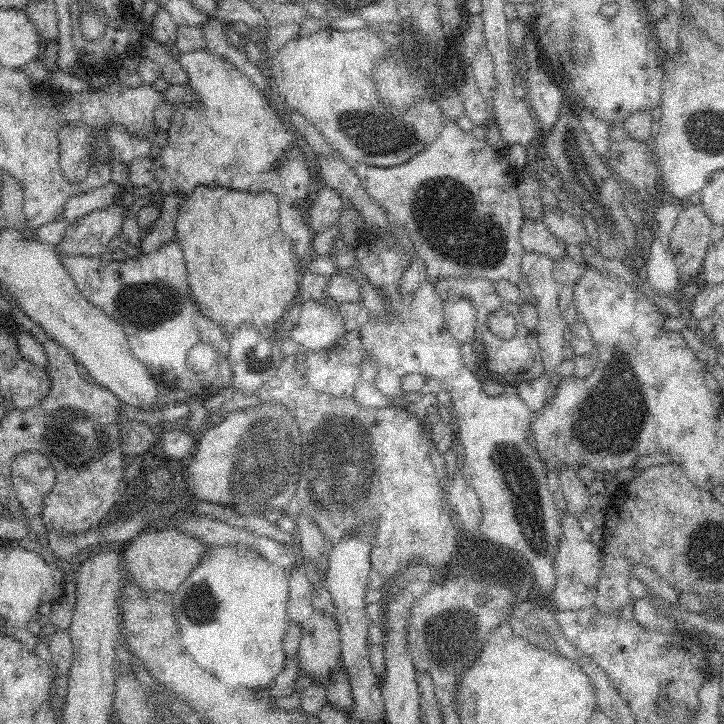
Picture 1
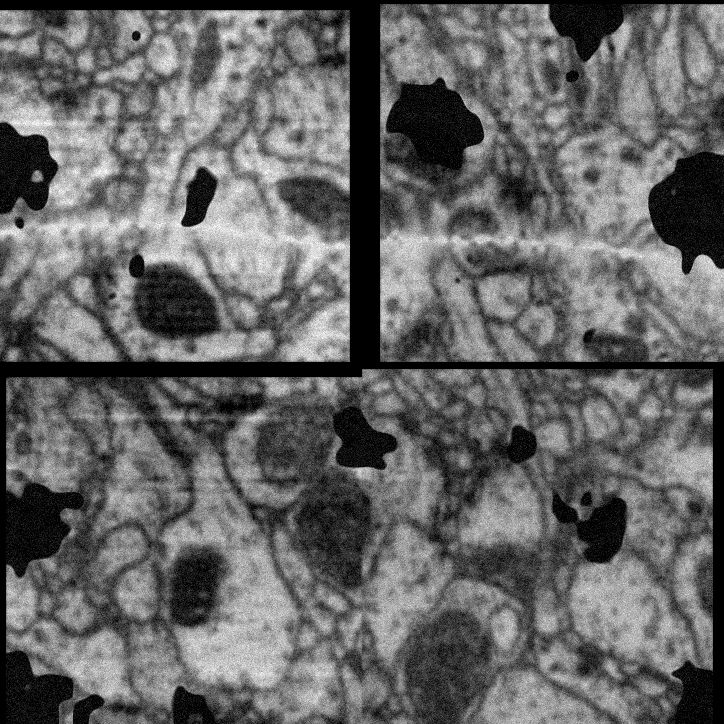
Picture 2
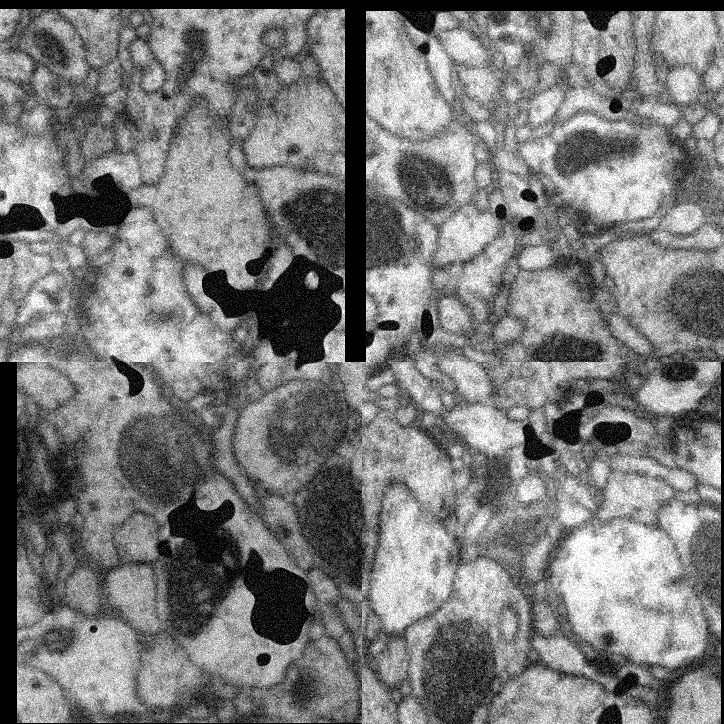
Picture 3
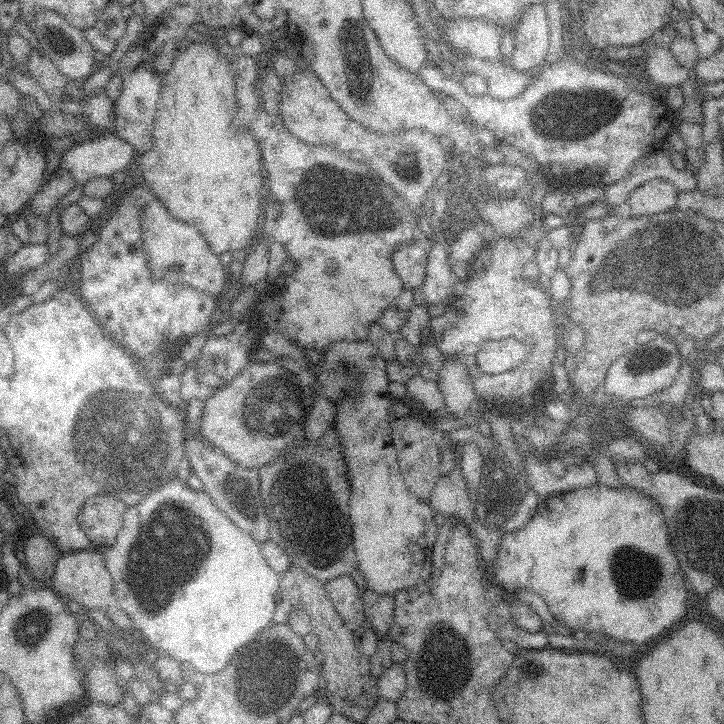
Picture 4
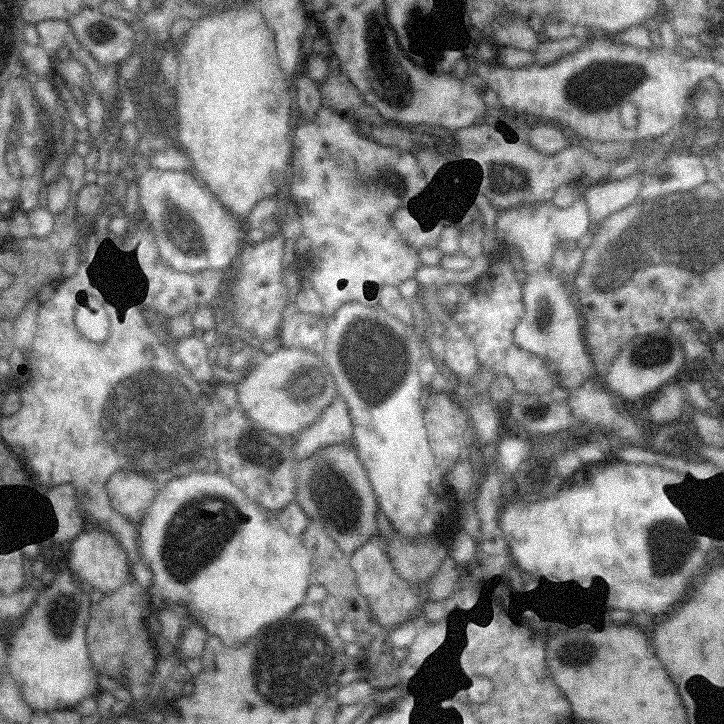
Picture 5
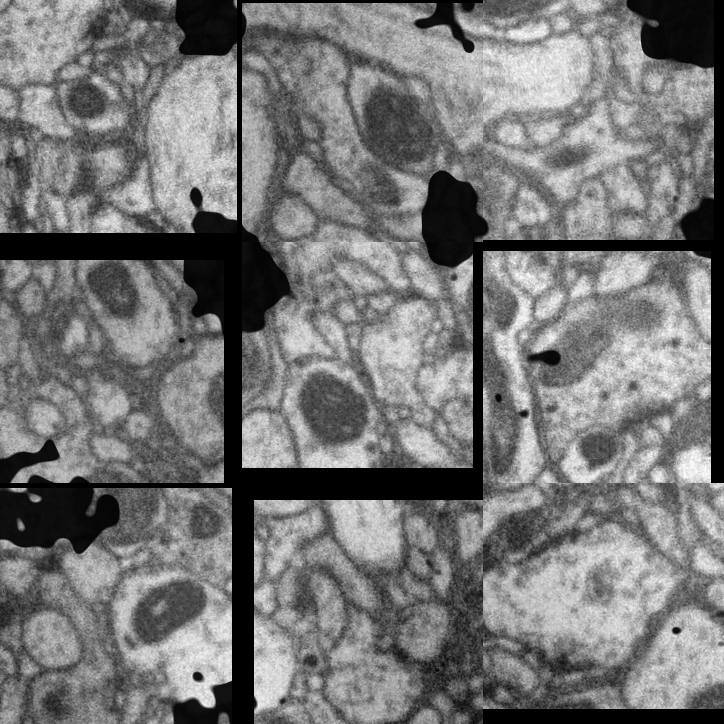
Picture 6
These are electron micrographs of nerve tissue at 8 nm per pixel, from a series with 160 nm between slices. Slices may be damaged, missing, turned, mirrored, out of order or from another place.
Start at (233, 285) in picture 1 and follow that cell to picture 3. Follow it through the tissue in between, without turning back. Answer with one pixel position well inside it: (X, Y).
(213, 218)

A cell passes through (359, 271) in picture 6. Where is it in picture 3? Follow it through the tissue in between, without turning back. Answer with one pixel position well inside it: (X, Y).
(452, 316)

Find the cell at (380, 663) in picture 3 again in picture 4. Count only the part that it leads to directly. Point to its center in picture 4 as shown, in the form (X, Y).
(379, 609)

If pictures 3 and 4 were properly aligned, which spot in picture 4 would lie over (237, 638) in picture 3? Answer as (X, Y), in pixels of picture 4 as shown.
(199, 618)

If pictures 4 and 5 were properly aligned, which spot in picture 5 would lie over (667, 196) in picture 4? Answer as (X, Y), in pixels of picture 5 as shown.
(691, 168)

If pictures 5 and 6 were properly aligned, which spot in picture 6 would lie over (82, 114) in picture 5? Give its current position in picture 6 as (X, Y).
(49, 177)

